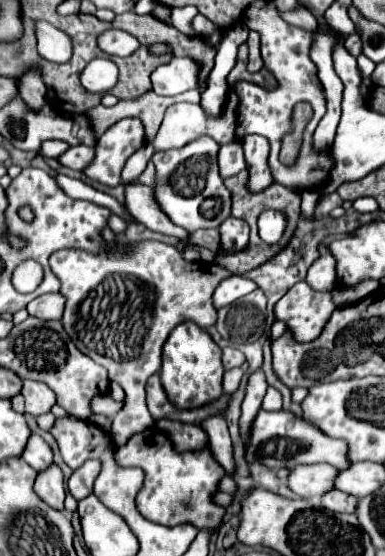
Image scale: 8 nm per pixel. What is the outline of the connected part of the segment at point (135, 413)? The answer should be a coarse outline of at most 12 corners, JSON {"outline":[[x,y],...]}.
{"outline":[[161,241],[49,259],[63,329],[153,425],[145,383],[177,323],[209,329],[231,273]]}

